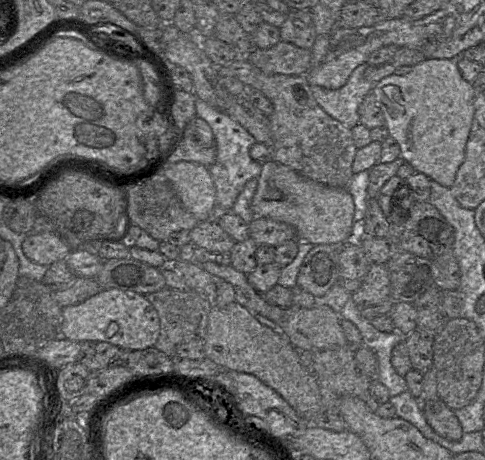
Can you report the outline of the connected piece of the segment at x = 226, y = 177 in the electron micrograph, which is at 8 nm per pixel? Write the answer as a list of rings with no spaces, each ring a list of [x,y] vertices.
[[[196,99],[196,116],[203,119],[211,128],[216,142],[216,160],[209,167],[214,182],[218,210],[231,210],[238,195],[245,184],[258,178],[261,173],[262,164],[253,160],[249,154],[250,148],[256,143],[255,138],[237,121],[227,113],[216,109]]]

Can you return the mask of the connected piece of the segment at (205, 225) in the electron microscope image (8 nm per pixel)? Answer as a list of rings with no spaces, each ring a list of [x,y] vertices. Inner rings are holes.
[[[216,220],[200,221],[190,231],[190,241],[211,253],[230,253],[236,243],[217,223]]]

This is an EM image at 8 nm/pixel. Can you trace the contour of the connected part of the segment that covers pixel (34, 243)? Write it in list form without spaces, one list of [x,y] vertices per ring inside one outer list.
[[[43,232],[25,235],[22,251],[32,262],[50,266],[57,261],[65,260],[71,249],[57,232]]]

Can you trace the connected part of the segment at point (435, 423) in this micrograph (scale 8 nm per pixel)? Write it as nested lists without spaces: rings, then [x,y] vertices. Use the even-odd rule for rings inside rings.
[[[434,398],[421,403],[427,423],[441,437],[457,441],[463,433],[460,422],[454,411],[440,398]]]

